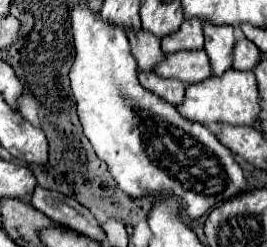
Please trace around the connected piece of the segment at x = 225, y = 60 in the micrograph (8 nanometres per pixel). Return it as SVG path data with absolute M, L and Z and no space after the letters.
M203 23L203 31L205 31L205 53L209 55L211 67L215 75L223 75L225 71L229 71L233 67L233 47L235 47L235 31L233 27L207 27L207 23Z

